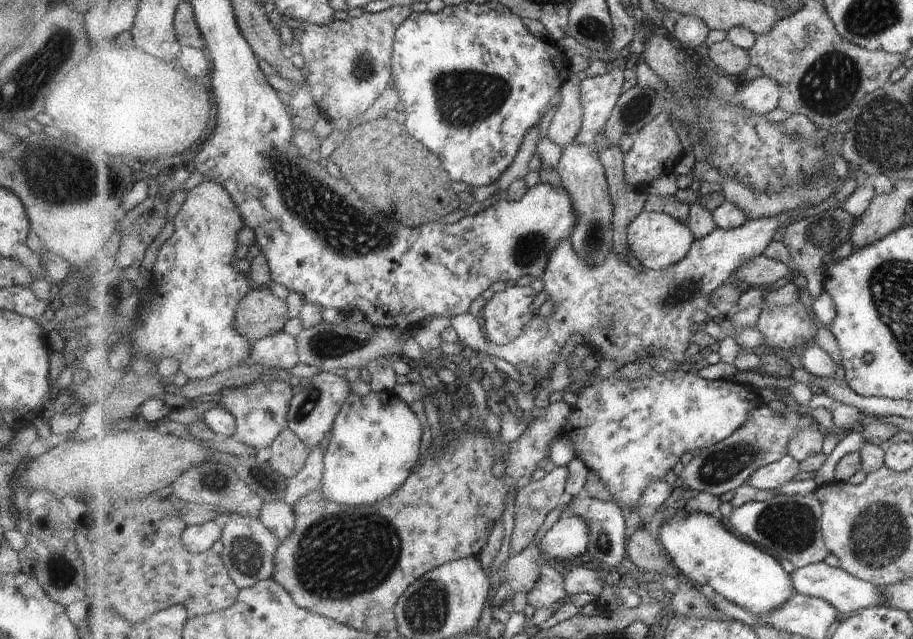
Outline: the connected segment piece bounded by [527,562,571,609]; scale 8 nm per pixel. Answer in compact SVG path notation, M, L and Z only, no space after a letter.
M542 564L541 578L535 588L527 595L527 603L536 608L551 608L565 598L571 598L566 589L563 574L560 574L551 564Z

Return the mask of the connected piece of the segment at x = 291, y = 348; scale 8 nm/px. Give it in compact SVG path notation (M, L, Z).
M283 331L254 342L248 360L248 364L287 371L299 362L298 340Z

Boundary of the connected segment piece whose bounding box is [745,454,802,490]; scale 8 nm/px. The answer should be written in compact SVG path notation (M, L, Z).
M789 454L777 462L760 468L750 476L745 485L755 490L775 490L793 480L801 471L800 462Z

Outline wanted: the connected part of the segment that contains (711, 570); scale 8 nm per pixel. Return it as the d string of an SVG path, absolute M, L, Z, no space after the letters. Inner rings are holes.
M684 506L673 518L659 526L656 532L675 571L680 571L706 589L714 590L727 601L737 604L755 615L767 615L771 611L778 610L796 593L790 573L785 572L785 568L778 560L763 550L759 550L751 542L741 540L739 535L730 530L724 519L720 520L710 512L690 513Z

